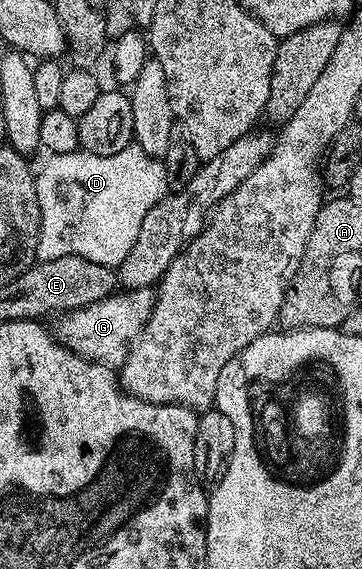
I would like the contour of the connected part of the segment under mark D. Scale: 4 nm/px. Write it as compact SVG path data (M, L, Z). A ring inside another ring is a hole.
M131 145L120 153L111 153L111 157L78 149L62 155L49 155L46 160L41 172L38 170L35 175L41 214L38 260L74 255L87 257L87 261L95 261L104 267L120 268L127 253L131 253L131 245L135 245L135 237L139 237L143 217L147 217L147 213L151 213L151 209L170 194L164 162L148 155L136 145Z

